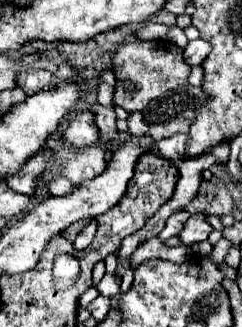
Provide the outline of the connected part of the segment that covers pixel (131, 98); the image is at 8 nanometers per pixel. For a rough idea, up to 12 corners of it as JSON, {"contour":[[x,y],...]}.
{"contour":[[165,40],[115,52],[113,104],[129,114],[187,86],[183,50]]}

